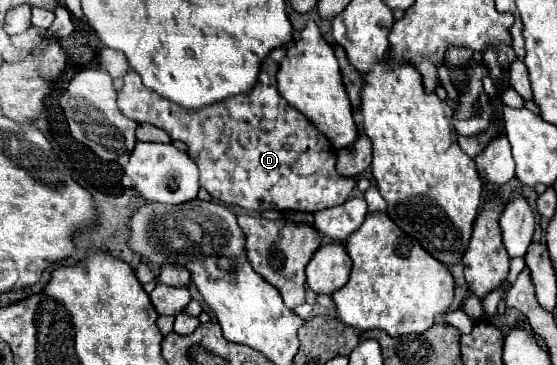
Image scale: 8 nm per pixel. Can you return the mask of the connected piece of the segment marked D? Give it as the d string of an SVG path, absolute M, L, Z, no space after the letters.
M265 58L263 66L261 66L259 82L257 82L257 86L255 86L255 90L253 90L251 94L243 94L243 96L239 96L239 98L227 98L227 102L219 102L219 106L207 106L207 110L195 110L195 112L183 110L181 106L175 106L173 102L167 102L167 100L161 98L159 94L147 90L147 88L143 86L139 74L135 74L133 70L129 70L129 72L125 74L125 86L123 86L123 90L119 92L117 106L119 106L119 110L121 110L127 118L135 120L137 124L143 124L143 122L153 124L153 126L157 126L157 128L163 128L171 138L177 138L177 140L185 142L191 160L193 160L193 162L197 164L197 168L199 168L199 174L201 174L201 176L199 176L199 184L201 184L213 198L217 198L217 200L221 200L221 202L225 202L225 204L239 206L239 208L249 210L249 212L265 212L265 210L279 210L279 212L283 212L283 210L293 210L293 212L311 212L311 214L315 214L315 212L319 212L319 210L325 210L325 208L333 208L333 206L343 204L343 202L349 198L349 194L353 192L353 188L355 188L355 180L353 180L353 178L343 178L343 176L339 176L339 174L335 172L335 150L333 150L331 142L329 142L301 112L297 112L293 106L287 104L287 100L281 98L281 94L279 94L279 90L277 90L277 64L275 64L271 58Z

